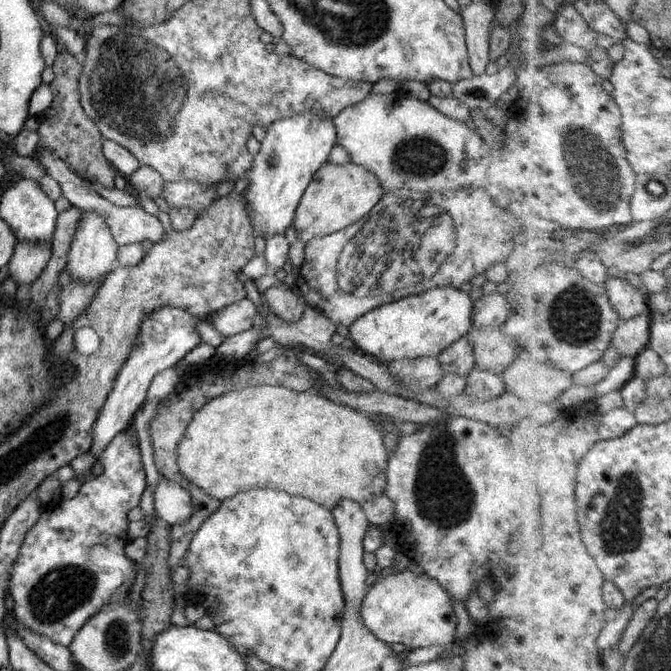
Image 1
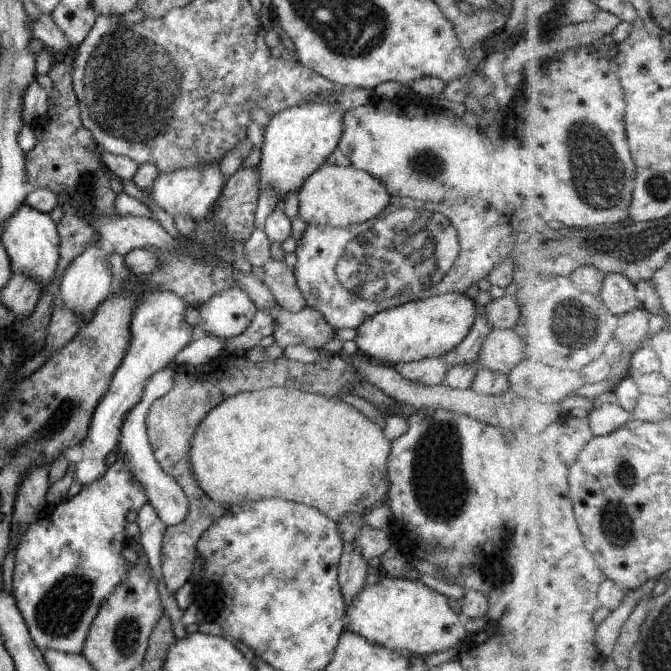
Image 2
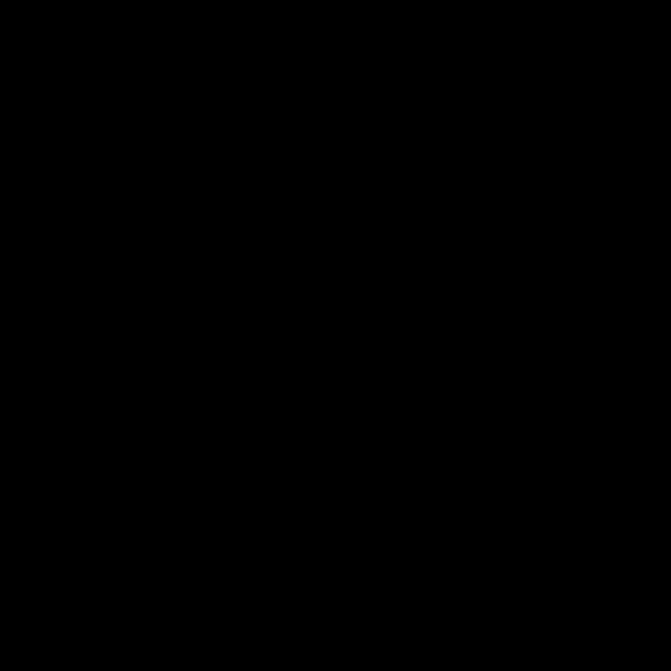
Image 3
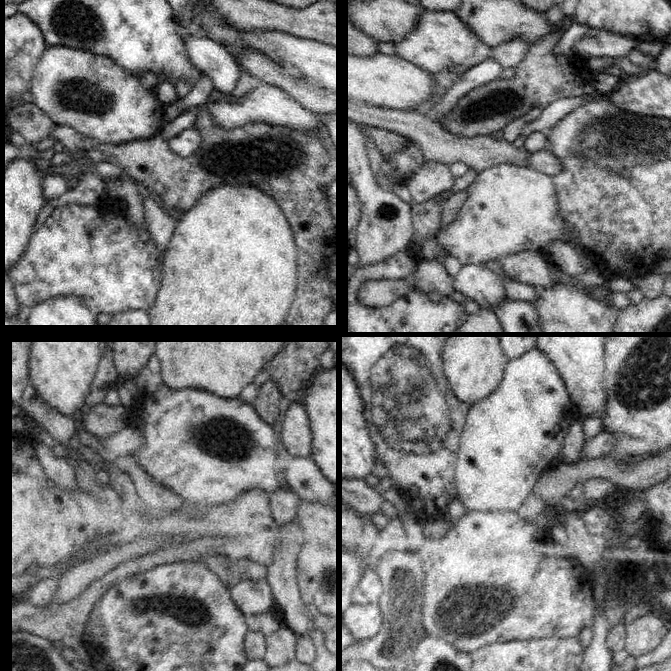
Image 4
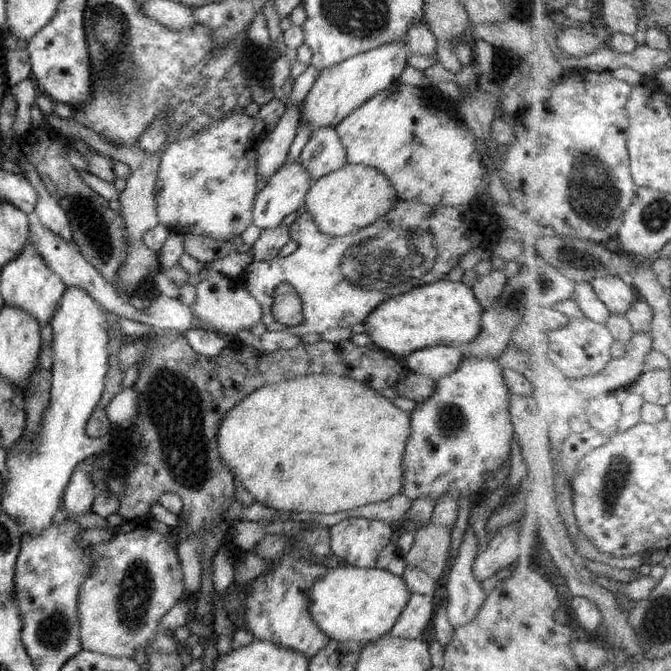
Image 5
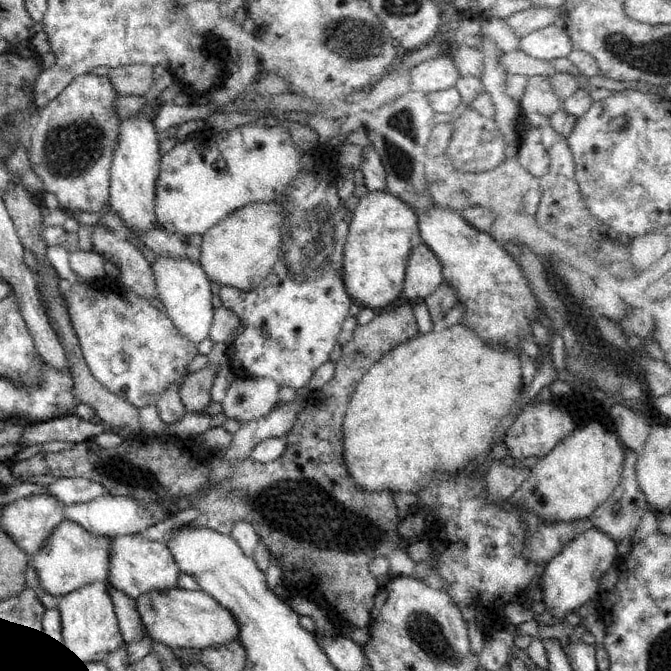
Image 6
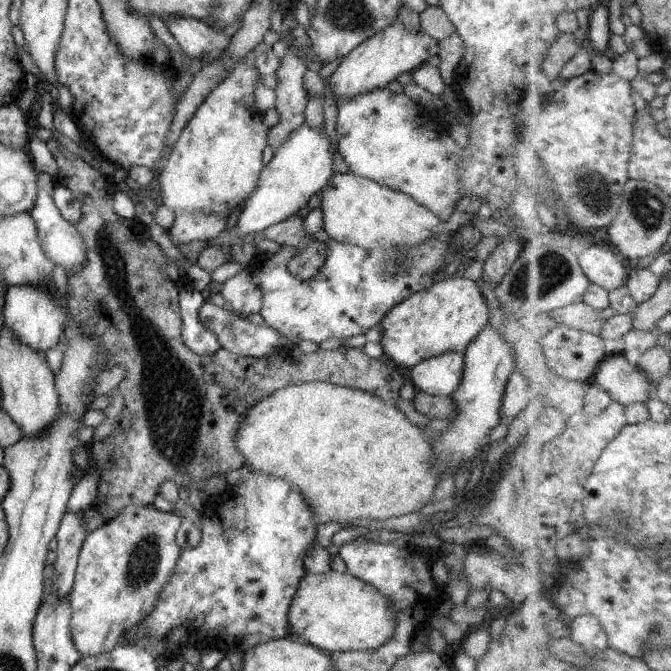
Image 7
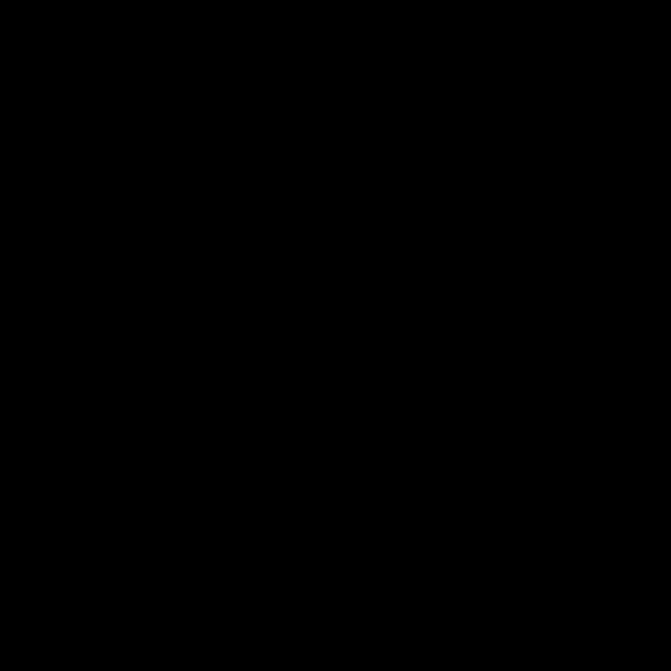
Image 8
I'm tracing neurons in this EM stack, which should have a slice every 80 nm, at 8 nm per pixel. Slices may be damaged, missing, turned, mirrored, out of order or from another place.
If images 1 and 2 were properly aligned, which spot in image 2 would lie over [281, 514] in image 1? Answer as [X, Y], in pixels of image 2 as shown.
[280, 520]

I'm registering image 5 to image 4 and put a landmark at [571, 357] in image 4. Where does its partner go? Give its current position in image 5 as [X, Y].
[349, 97]

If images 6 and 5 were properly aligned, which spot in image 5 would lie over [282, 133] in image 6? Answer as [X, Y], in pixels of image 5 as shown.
[472, 176]

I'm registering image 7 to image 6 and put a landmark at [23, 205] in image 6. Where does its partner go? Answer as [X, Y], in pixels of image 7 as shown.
[271, 3]

